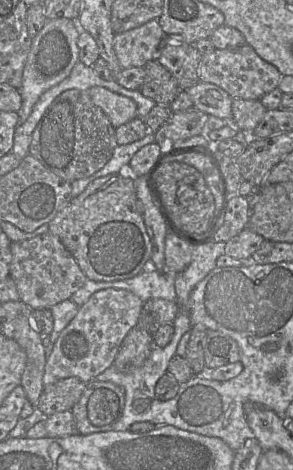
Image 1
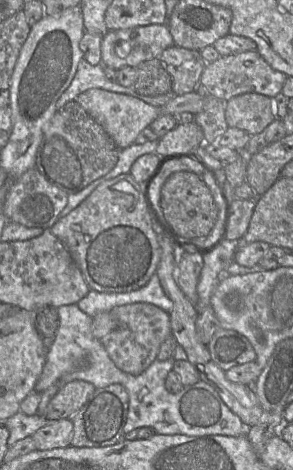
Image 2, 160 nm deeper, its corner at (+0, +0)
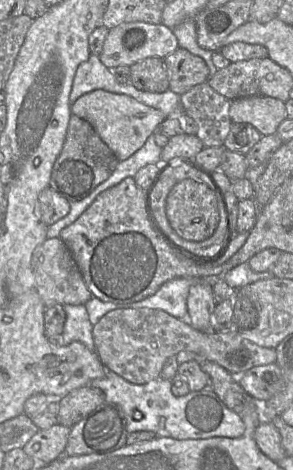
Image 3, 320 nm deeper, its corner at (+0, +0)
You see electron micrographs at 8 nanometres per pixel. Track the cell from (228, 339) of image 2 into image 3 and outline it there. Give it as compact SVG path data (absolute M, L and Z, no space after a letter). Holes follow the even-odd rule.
M122 308L109 311L92 330L96 354L105 366L132 384L146 384L161 375L165 361L181 351L213 361L230 374L276 362L274 348L265 348L243 338L236 329L204 333L162 310Z

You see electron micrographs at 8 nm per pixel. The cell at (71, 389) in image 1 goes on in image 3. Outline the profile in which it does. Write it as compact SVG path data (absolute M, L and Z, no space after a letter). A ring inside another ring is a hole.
M86 385L58 399L57 424L71 428L87 414L105 403L101 389Z

